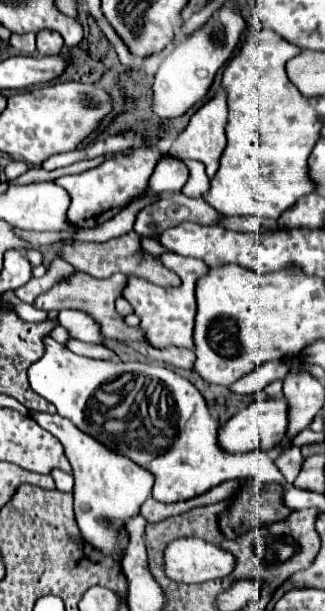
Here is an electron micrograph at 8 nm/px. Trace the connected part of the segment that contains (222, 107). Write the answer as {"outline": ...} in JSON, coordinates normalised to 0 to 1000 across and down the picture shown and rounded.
{"outline":[[[677,147],[652,164],[622,170],[591,187],[572,213],[529,236],[523,252],[554,255],[560,262],[597,259],[597,262],[628,265],[634,285],[640,285],[640,291],[652,291],[665,285],[665,278],[671,278],[671,262],[677,262],[677,252],[683,252],[689,239],[695,239],[695,196],[702,196],[702,164],[695,164],[695,151]]]}

